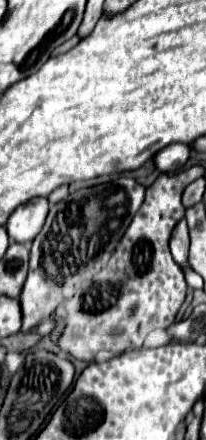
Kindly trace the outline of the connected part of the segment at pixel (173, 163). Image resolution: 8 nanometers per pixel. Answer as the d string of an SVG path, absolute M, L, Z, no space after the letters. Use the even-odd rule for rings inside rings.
M172 144L156 154L156 168L160 172L174 172L180 170L190 158L190 148L186 144Z

